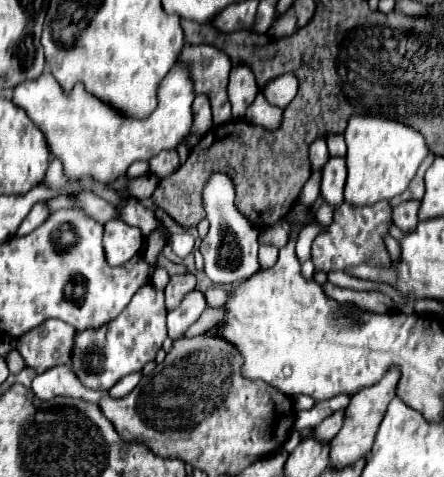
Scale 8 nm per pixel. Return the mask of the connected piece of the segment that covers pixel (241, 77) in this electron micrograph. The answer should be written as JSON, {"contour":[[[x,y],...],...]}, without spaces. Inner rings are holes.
{"contour":[[[238,65],[230,71],[228,95],[230,95],[230,103],[232,103],[232,117],[242,119],[246,109],[258,95],[258,85],[254,79],[254,73],[246,65]]]}

